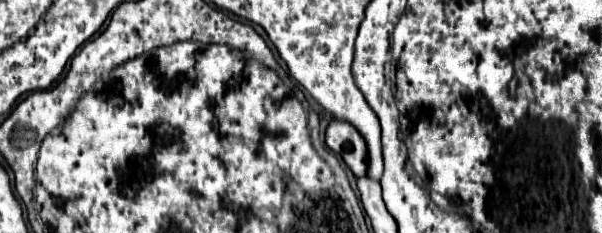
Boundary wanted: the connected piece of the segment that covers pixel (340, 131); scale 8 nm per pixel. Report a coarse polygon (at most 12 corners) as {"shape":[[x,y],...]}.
{"shape":[[334,119],[326,145],[342,155],[356,177],[368,171],[366,141],[346,121]]}

